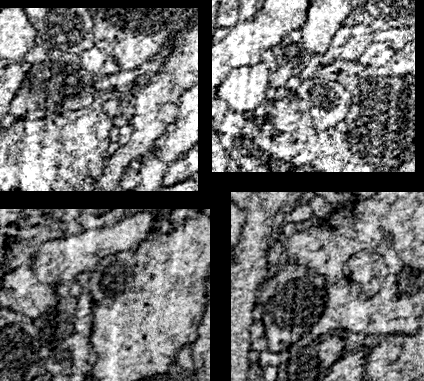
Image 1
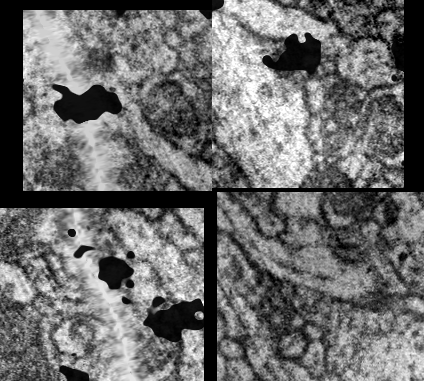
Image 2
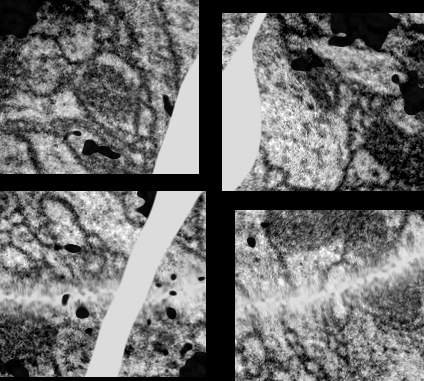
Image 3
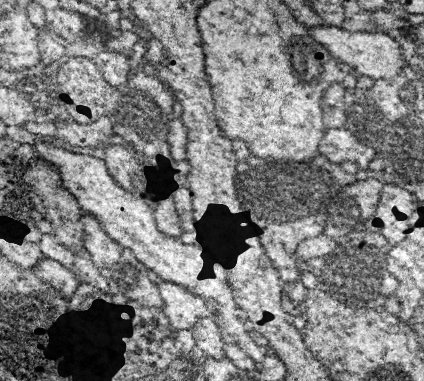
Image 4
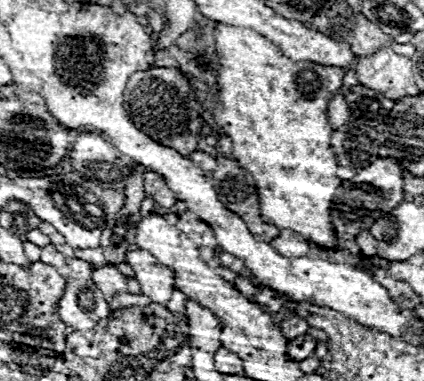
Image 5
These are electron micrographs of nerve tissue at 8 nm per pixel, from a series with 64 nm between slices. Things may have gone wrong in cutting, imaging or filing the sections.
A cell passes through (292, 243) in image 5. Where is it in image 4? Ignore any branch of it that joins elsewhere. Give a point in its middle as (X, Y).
(311, 249)

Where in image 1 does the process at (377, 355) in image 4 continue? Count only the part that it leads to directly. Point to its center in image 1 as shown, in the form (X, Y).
(27, 181)

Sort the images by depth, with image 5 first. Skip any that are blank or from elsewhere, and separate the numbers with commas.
5, 2, 1, 3, 4

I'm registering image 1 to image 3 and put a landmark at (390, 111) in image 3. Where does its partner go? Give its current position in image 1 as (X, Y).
(46, 299)

